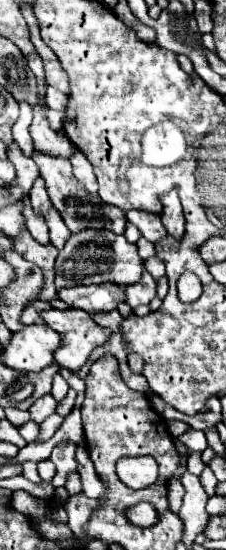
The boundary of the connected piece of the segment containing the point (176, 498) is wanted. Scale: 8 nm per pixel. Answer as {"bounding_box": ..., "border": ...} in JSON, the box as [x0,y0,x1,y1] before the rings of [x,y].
{"bounding_box":[168,479,184,513],"border":[[[170,479],[168,483],[168,501],[170,501],[170,511],[178,513],[180,505],[182,505],[182,497],[184,497],[184,487],[178,479]]]}

